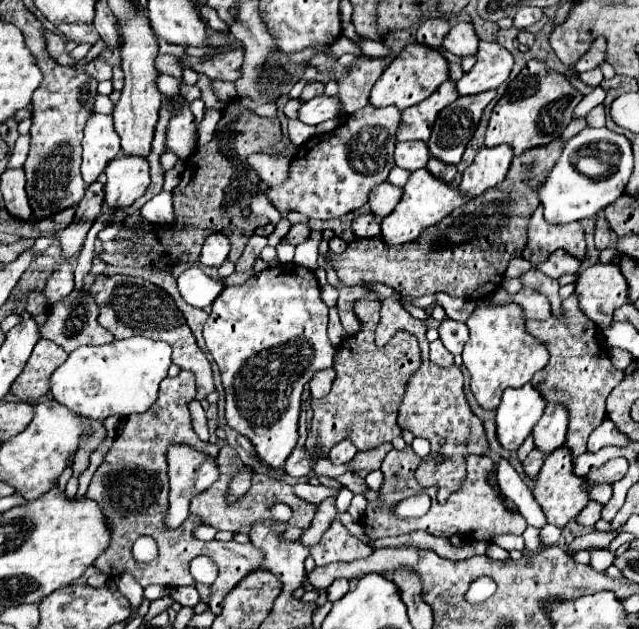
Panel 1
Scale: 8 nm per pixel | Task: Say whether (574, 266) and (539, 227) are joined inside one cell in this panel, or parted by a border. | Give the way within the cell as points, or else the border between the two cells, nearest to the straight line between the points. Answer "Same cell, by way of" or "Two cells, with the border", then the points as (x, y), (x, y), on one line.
Two cells, with the border (537, 266), (540, 266), (546, 259), (549, 259), (550, 255), (558, 249), (565, 249), (574, 257), (585, 261)

